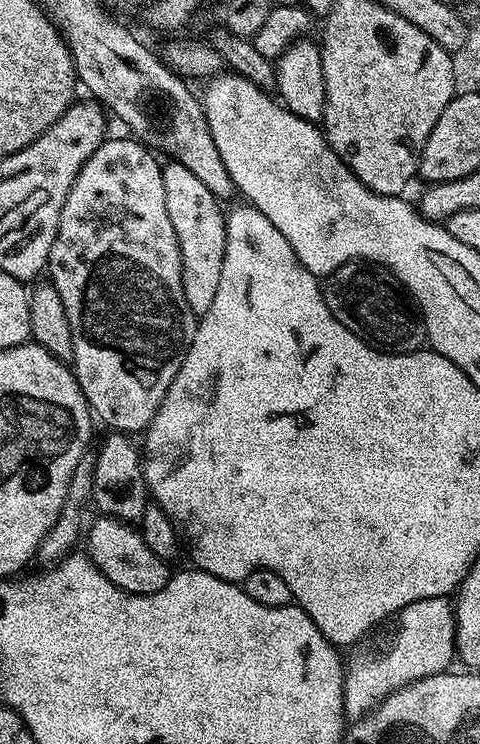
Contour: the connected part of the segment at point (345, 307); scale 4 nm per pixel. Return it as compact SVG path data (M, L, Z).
M349 260L323 281L322 291L330 314L377 352L418 352L426 344L426 324L414 311L410 297L394 274L379 264Z

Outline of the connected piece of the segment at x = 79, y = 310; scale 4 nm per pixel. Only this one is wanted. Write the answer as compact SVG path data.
M106 138L90 154L90 158L76 175L76 181L68 191L66 202L62 206L62 214L58 222L58 234L54 238L54 246L50 246L50 258L46 269L50 283L58 290L58 298L62 298L62 306L66 306L66 318L70 318L70 334L72 335L71 367L76 373L76 380L80 384L82 394L86 398L89 409L94 413L97 421L105 420L109 429L120 434L143 433L152 423L154 414L166 394L166 390L174 382L178 370L184 361L183 355L190 346L196 333L198 318L190 310L186 302L186 294L182 286L182 266L180 265L180 243L174 234L174 226L170 226L170 214L166 214L166 190L162 186L164 169L161 161L151 156L153 153L141 141L135 138L128 140L112 140Z

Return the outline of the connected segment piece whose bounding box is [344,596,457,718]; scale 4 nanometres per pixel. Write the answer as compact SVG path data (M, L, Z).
M449 597L422 598L422 602L410 602L410 606L399 612L396 622L396 633L392 636L388 652L364 652L347 661L344 711L349 717L365 716L402 686L439 672L447 672L453 667L457 655L456 609Z

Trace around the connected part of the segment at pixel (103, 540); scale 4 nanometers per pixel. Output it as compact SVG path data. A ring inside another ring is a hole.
M97 515L95 519L86 528L86 555L94 562L94 566L98 566L98 570L106 574L106 578L110 578L114 586L130 594L154 594L154 590L162 590L170 575L169 565L162 558L158 558L158 554L154 554L150 546L146 546L139 531L133 525L124 524L112 516Z

